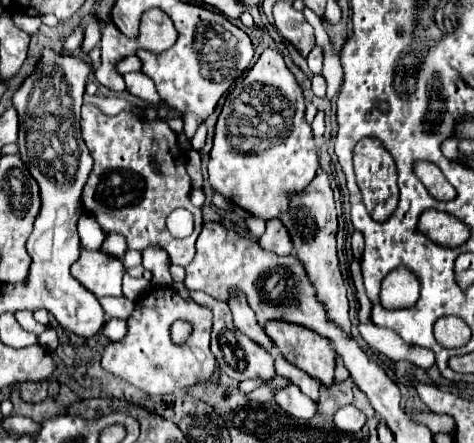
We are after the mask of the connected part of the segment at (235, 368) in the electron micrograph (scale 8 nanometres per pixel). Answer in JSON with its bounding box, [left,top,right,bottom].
[189,290,275,382]

